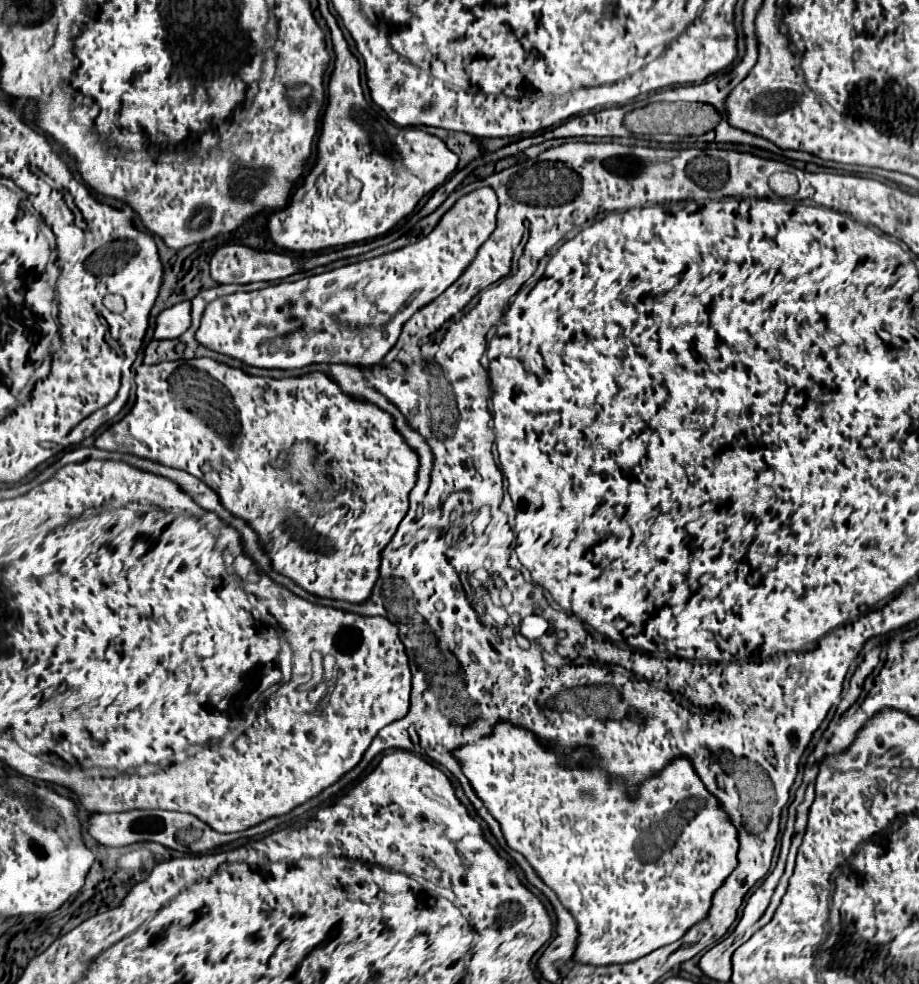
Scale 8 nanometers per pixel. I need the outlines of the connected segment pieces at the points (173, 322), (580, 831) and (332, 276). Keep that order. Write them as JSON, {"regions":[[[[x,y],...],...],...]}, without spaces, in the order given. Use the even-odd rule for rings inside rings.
{"regions":[[[[178,302],[172,308],[166,308],[156,318],[154,338],[172,340],[182,336],[190,326],[190,302]]],[[[506,722],[496,724],[488,738],[456,750],[456,758],[460,760],[466,778],[476,794],[484,800],[484,806],[490,810],[490,814],[500,822],[508,844],[522,854],[526,852],[528,862],[532,862],[540,878],[552,890],[556,890],[558,896],[564,896],[560,900],[576,918],[580,932],[574,958],[592,966],[626,964],[650,954],[656,948],[680,940],[696,922],[708,916],[714,892],[724,884],[738,864],[738,832],[728,822],[726,814],[718,806],[718,800],[704,788],[688,758],[681,757],[671,762],[658,776],[644,782],[636,800],[628,800],[626,785],[622,780],[610,781],[606,772],[598,766],[578,766],[578,760],[590,756],[592,754],[588,748],[580,748],[574,754],[572,766],[564,768],[558,764],[560,758],[554,752],[548,752],[532,732]]],[[[478,188],[462,196],[420,242],[318,276],[212,300],[202,314],[196,340],[208,350],[256,368],[292,370],[318,362],[374,368],[396,344],[404,322],[470,266],[478,248],[496,228],[496,212],[494,190]],[[362,326],[382,326],[384,330],[372,336],[370,348],[362,344],[364,330],[358,330]]]]}

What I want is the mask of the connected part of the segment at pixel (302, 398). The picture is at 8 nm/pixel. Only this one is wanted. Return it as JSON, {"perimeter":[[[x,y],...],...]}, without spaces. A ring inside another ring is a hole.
{"perimeter":[[[194,358],[194,360],[174,360],[174,362],[160,362],[154,366],[146,366],[142,364],[136,370],[136,404],[132,406],[132,410],[116,424],[112,424],[106,432],[102,432],[96,438],[96,446],[102,450],[114,450],[114,452],[126,452],[126,454],[136,454],[140,458],[150,458],[154,462],[172,466],[172,468],[182,468],[186,472],[192,472],[194,476],[202,478],[204,482],[208,482],[222,498],[222,504],[234,514],[234,516],[244,516],[244,520],[252,520],[254,516],[258,516],[260,512],[264,512],[264,550],[272,560],[272,566],[292,578],[294,582],[298,582],[304,590],[322,596],[322,598],[334,598],[334,600],[348,600],[348,602],[364,602],[370,596],[372,586],[378,580],[378,568],[380,568],[380,552],[384,550],[384,546],[390,542],[390,538],[394,536],[400,520],[406,516],[408,512],[408,494],[416,484],[416,476],[418,476],[418,456],[416,452],[404,442],[404,438],[394,430],[392,424],[392,416],[386,414],[384,410],[376,408],[374,404],[368,404],[364,400],[354,400],[350,396],[346,396],[328,376],[324,376],[322,372],[312,372],[306,376],[298,376],[298,378],[256,378],[256,376],[248,376],[238,368],[230,368],[224,366],[212,358]],[[290,450],[290,466],[292,472],[288,468],[278,468],[274,462],[278,460],[280,452],[288,452]],[[327,471],[332,471],[332,476],[327,476]]]}

